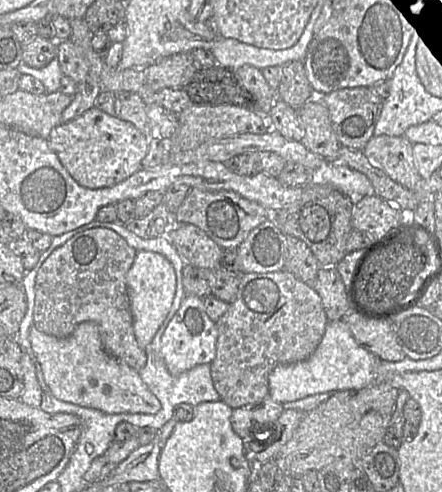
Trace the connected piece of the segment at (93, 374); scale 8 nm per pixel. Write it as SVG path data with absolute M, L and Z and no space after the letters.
M94 322L81 323L66 338L47 335L32 326L29 339L44 380L58 400L107 414L156 414L160 410L160 401L150 392L139 373L104 350L99 328Z

